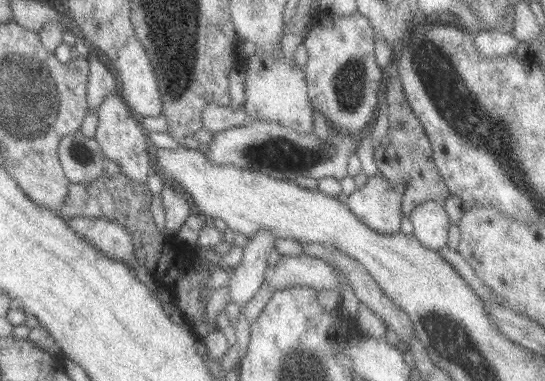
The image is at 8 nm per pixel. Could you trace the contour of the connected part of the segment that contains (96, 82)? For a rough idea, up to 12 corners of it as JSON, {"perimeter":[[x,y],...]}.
{"perimeter":[[93,51],[85,87],[86,108],[96,112],[117,83]]}

